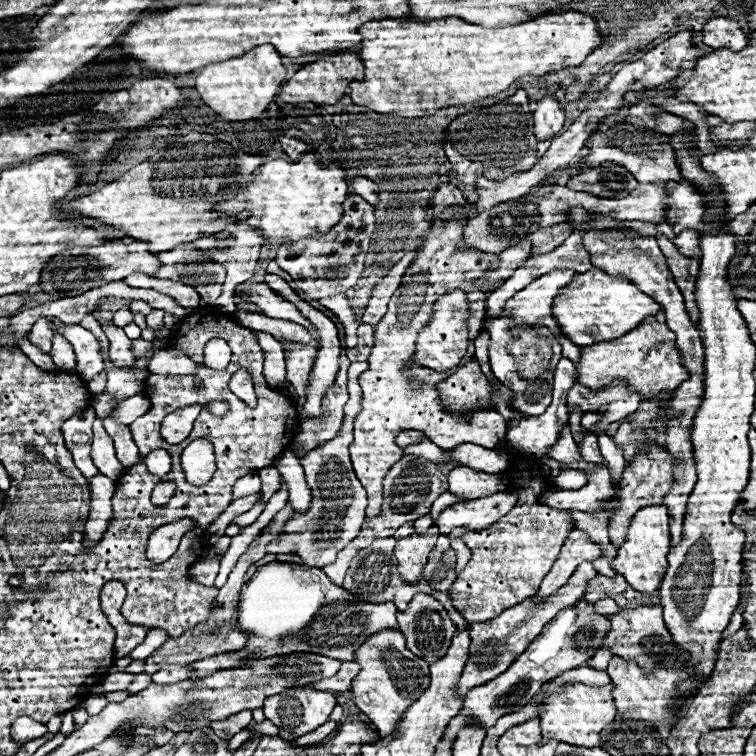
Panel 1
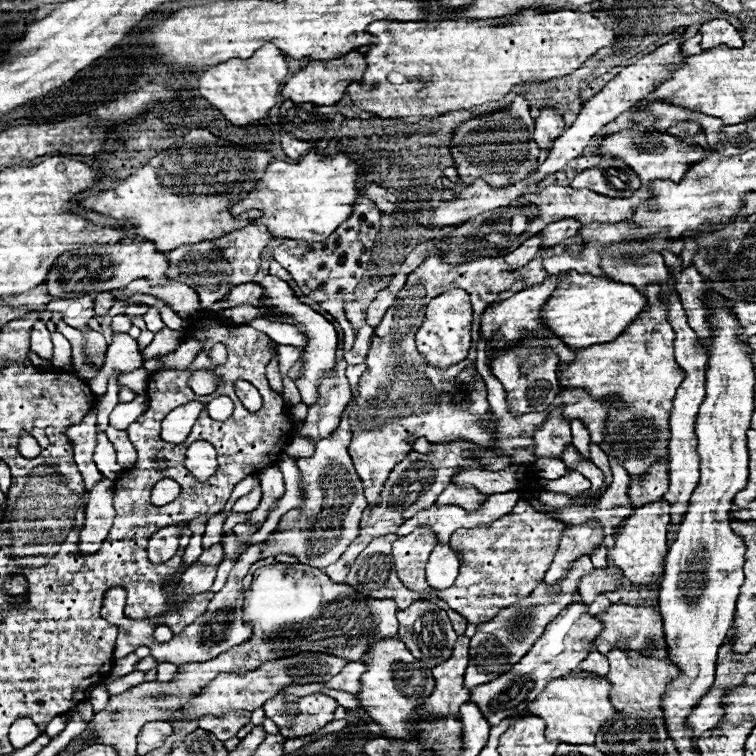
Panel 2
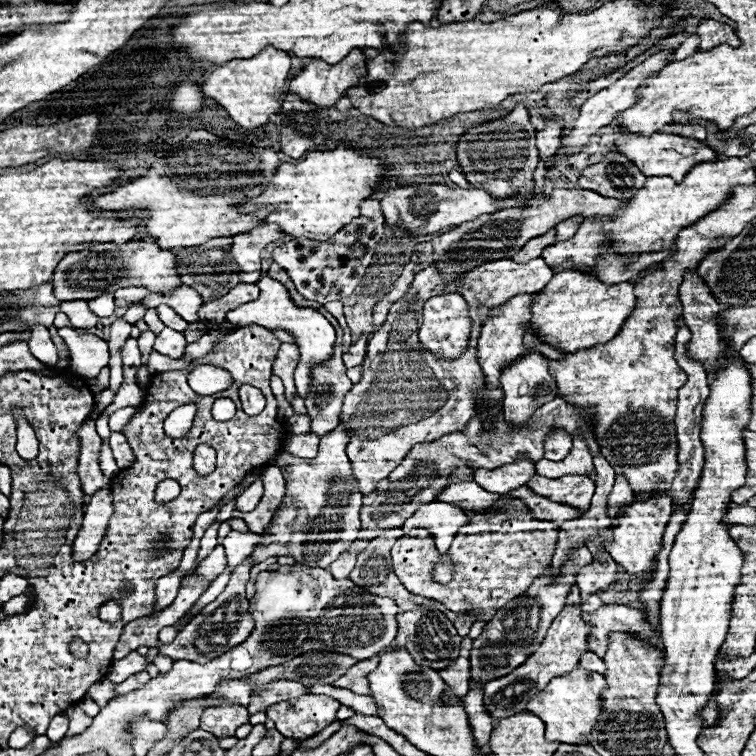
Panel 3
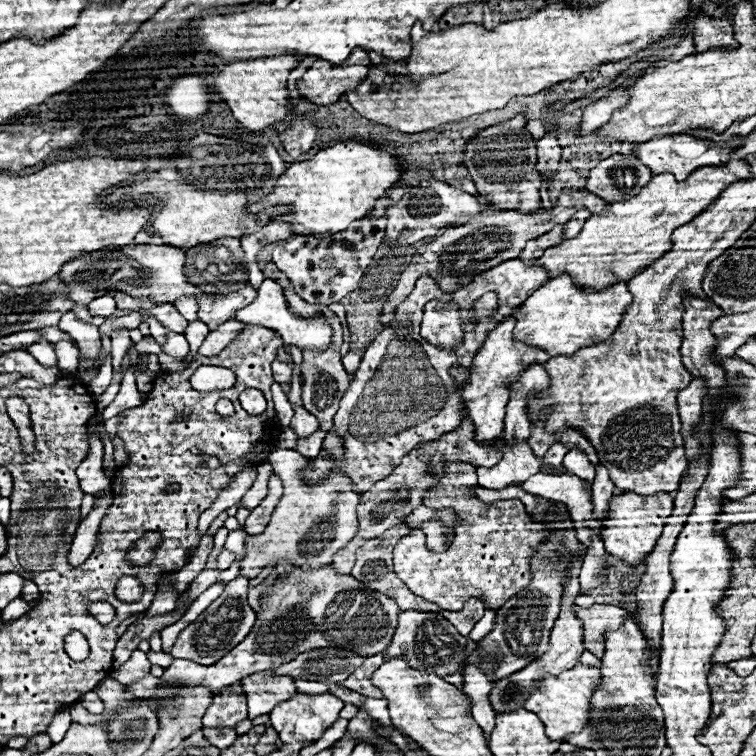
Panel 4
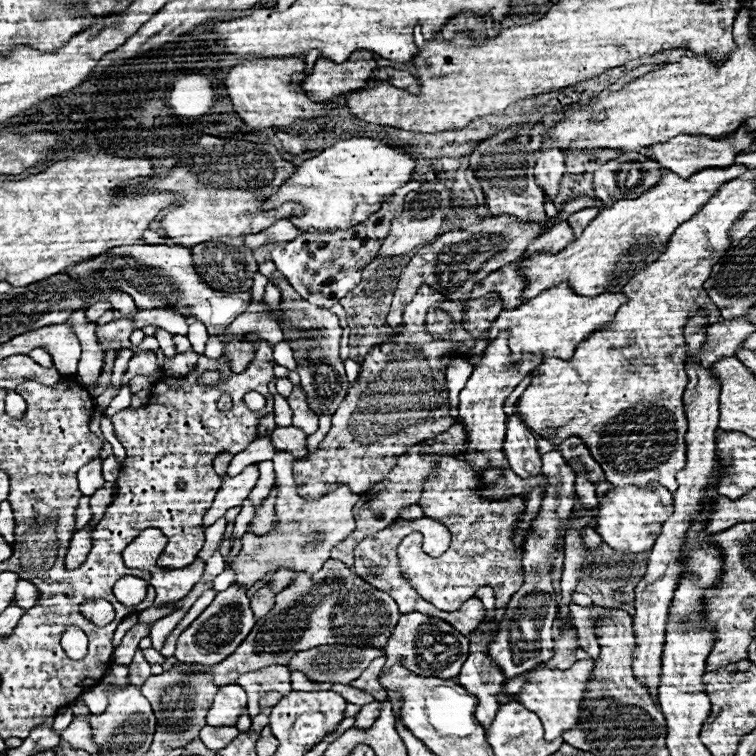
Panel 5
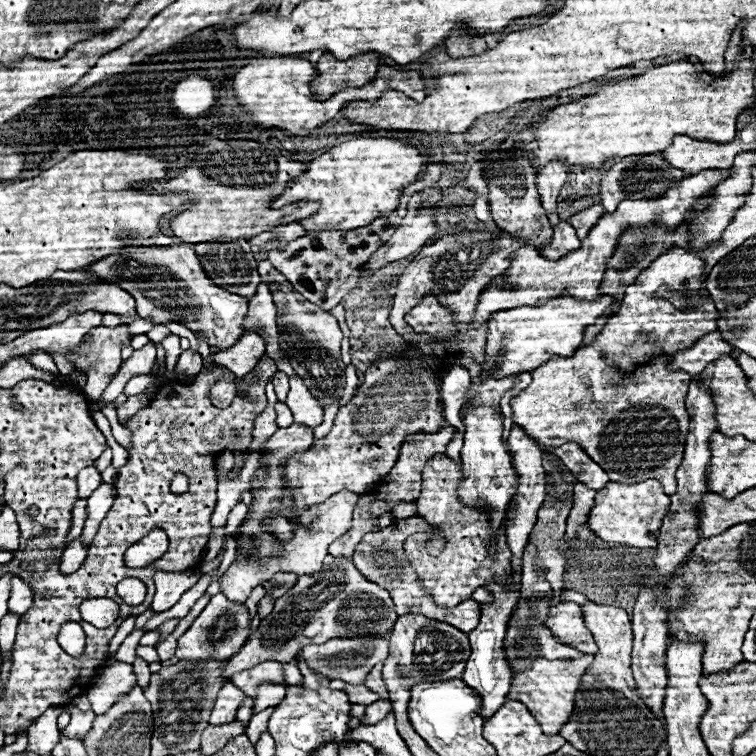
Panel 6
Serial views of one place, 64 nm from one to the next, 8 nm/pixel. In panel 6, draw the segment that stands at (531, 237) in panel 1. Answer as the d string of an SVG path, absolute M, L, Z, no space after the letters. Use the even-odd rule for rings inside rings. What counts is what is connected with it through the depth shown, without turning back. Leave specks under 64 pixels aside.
M594 204L594 206L590 206L590 208L578 212L578 214L574 214L574 216L570 218L570 224L576 228L576 234L578 234L580 240L588 234L588 228L592 228L592 224L594 224L602 214L604 214L604 208L602 208L600 204Z

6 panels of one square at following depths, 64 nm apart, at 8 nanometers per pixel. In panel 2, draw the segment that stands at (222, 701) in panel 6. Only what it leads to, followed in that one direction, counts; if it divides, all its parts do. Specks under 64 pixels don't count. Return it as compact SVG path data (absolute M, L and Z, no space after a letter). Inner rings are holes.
M230 712L228 716L204 716L200 720L200 728L212 732L218 740L230 740L236 732L250 722L252 712Z

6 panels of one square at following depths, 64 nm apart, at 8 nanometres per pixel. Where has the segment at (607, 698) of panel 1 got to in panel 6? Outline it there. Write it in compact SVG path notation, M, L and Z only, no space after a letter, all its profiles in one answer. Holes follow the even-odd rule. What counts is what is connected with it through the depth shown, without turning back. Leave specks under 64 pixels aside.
M584 654L578 660L536 660L532 668L526 672L520 672L512 678L512 688L508 692L510 700L518 700L528 706L528 710L536 716L546 736L554 736L560 732L560 728L570 720L574 712L574 700L576 692L580 688L580 680L584 672L590 668L594 656Z

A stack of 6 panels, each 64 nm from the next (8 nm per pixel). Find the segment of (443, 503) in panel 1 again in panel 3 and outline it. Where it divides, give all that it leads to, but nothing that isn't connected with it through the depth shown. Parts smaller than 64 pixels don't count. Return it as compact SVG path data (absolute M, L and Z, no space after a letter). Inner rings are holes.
M460 482L460 484L450 484L448 488L444 488L444 492L438 496L438 500L470 512L480 512L480 510L488 508L488 504L492 504L492 500L496 500L496 496L480 490L478 484Z

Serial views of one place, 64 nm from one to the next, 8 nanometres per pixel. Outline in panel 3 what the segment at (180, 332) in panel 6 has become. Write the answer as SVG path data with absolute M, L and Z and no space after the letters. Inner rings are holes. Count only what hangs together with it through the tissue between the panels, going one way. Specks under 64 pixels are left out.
M162 304L162 306L158 306L156 308L158 310L158 316L160 316L160 320L168 326L168 328L172 328L172 330L176 330L176 332L184 332L186 328L188 328L188 322L184 322L172 308L168 308L166 304Z

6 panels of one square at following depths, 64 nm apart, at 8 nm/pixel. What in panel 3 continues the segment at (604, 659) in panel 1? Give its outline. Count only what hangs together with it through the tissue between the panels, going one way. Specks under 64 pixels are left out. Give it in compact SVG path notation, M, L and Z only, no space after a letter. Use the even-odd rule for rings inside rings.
M588 652L584 658L581 658L579 665L590 672L598 672L598 674L604 674L604 670L606 670L602 658L598 658L594 652Z

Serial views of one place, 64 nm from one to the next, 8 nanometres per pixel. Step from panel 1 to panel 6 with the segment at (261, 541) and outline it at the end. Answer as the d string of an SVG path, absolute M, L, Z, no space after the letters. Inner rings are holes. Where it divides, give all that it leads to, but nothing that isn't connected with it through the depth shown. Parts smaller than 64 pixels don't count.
M224 594L212 596L212 600L204 608L204 612L194 620L194 624L188 628L188 632L184 632L184 636L180 636L178 648L176 648L178 660L188 660L188 662L226 660L226 658L234 656L250 634L250 620L252 618L248 614L246 604L232 602Z

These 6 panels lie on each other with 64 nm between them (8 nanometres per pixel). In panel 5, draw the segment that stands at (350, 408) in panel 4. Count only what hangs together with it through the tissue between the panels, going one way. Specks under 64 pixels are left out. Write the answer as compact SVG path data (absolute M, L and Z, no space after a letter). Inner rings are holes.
M506 264L504 268L488 274L482 282L474 284L474 290L470 292L470 300L476 300L488 292L498 292L502 298L502 304L506 310L520 306L520 296L526 290L528 280L524 280L524 276L518 272L518 264ZM422 284L410 304L404 306L404 330L374 346L362 362L356 382L350 386L344 402L332 416L332 428L314 454L294 464L294 478L300 494L308 498L322 496L336 488L338 482L350 486L352 492L364 494L376 480L384 480L396 466L398 456L412 444L446 432L458 420L450 416L446 368L452 358L430 358L428 336L424 332L424 316L428 308L444 308L456 322L462 320L464 300L446 300L440 292Z

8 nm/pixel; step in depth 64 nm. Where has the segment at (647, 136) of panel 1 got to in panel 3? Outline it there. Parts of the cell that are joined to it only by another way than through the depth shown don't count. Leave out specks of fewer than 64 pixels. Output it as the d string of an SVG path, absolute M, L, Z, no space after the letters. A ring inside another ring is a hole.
M622 134L616 140L616 152L620 152L622 156L630 158L632 164L636 168L640 168L640 172L644 176L670 176L674 178L674 182L682 182L682 178L690 172L690 168L694 168L700 162L710 162L714 160L718 154L708 148L706 144L702 144L700 140L694 138L684 138L684 136L676 136L676 134L652 134L650 138L646 136L636 136L636 134Z

